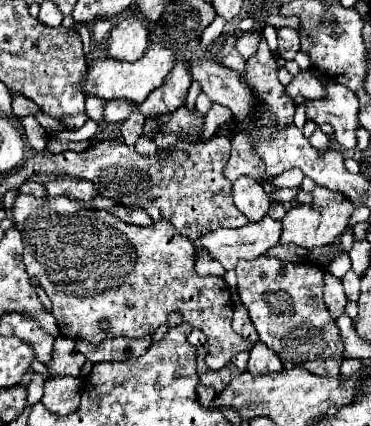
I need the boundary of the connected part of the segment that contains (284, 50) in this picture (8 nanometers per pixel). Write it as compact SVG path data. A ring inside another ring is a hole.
M292 27L278 29L278 55L284 59L294 59L298 53L298 31Z

